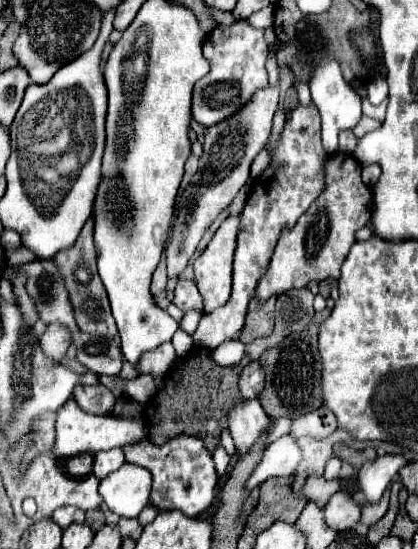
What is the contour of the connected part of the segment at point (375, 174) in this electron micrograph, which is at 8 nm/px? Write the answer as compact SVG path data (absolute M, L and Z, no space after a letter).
M369 164L369 166L363 166L361 168L361 174L363 174L363 182L367 182L369 186L373 186L381 174L381 166L377 164Z

